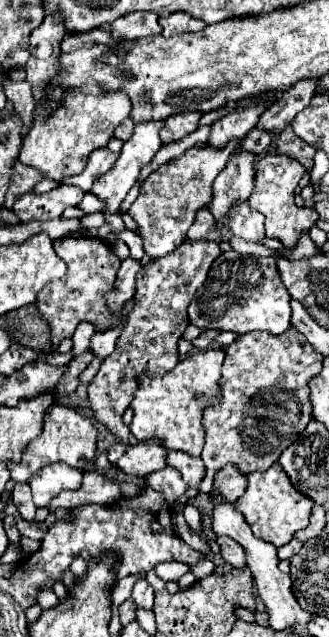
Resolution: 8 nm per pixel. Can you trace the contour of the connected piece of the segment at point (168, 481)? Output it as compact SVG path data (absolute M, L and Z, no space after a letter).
M170 467L158 471L158 473L152 473L146 477L148 481L148 487L152 487L154 491L162 493L164 499L168 503L180 503L180 505L186 505L190 499L194 498L198 493L197 488L188 488L178 473L170 471Z

